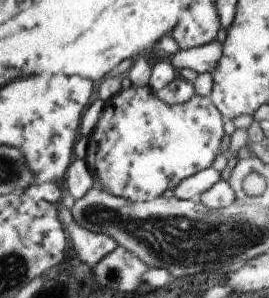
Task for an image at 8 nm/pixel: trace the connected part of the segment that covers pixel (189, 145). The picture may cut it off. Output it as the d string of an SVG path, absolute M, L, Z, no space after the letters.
M131 85L104 101L99 119L87 136L84 163L109 191L107 193L144 202L161 196L167 189L172 190L181 179L209 167L217 154L223 154L219 151L219 142L224 135L223 121L209 98L193 95L185 103L168 105L161 102L149 87Z

